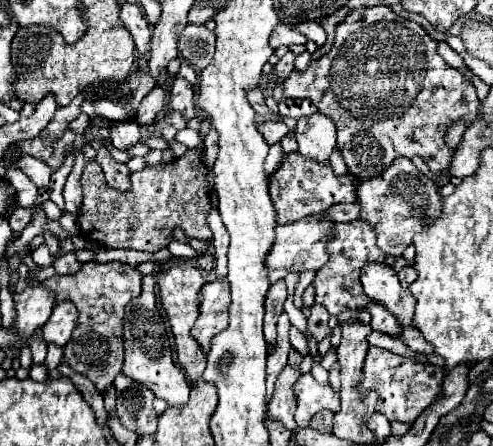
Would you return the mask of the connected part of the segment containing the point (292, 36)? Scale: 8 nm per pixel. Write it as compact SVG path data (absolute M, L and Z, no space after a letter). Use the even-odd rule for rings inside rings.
M277 25L271 39L269 39L269 45L273 49L277 49L281 45L291 45L291 43L307 43L307 39L305 39L305 35L289 29L287 25Z

